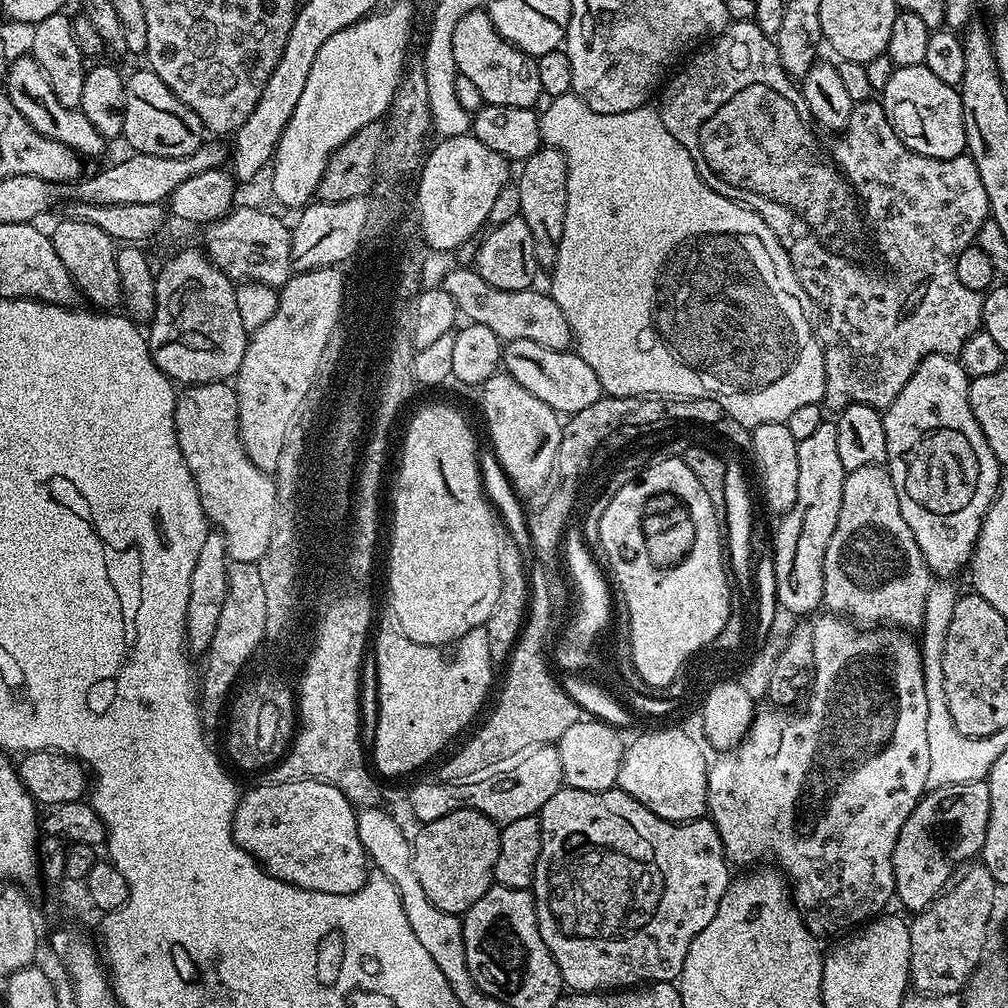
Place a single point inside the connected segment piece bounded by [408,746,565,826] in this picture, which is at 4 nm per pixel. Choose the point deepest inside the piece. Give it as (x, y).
(518, 793)

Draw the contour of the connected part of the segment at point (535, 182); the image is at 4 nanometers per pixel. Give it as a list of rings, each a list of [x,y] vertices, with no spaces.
[[[541,146],[519,165],[520,214],[534,238],[534,254],[541,269],[551,269],[562,242],[562,226],[566,226],[566,158],[557,150]]]

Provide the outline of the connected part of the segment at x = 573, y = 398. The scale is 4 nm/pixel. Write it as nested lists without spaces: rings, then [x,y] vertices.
[[[510,340],[502,348],[502,368],[522,390],[530,390],[536,398],[546,402],[556,413],[571,414],[594,406],[602,395],[598,374],[586,366],[586,362],[575,350],[563,352],[538,346],[538,342]]]

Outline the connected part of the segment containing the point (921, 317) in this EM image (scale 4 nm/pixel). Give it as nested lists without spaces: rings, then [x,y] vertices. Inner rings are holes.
[[[751,19],[740,20],[737,24],[736,21],[729,23],[728,27],[707,45],[707,48],[701,49],[702,52],[697,51],[691,57],[693,60],[685,66],[684,70],[676,77],[673,75],[667,81],[668,86],[666,84],[663,87],[662,93],[664,92],[664,94],[660,98],[660,104],[658,103],[658,111],[662,122],[666,122],[666,130],[670,130],[670,134],[674,134],[674,138],[678,138],[678,142],[682,142],[682,146],[686,146],[702,182],[706,182],[706,186],[710,186],[710,190],[758,213],[762,222],[766,222],[766,226],[770,226],[773,234],[780,239],[780,244],[786,250],[792,268],[796,272],[798,282],[808,295],[808,304],[814,309],[814,331],[824,355],[824,400],[828,402],[833,400],[836,406],[843,406],[851,402],[853,404],[869,404],[870,407],[877,410],[888,408],[894,402],[894,398],[898,398],[896,360],[900,363],[901,377],[907,378],[910,374],[914,374],[917,366],[930,354],[942,354],[943,356],[959,354],[965,342],[975,332],[981,331],[983,295],[970,290],[967,286],[962,286],[962,282],[958,282],[956,273],[956,258],[962,254],[964,248],[969,247],[975,241],[972,239],[979,234],[984,219],[987,221],[990,216],[986,186],[978,174],[975,160],[967,154],[954,158],[930,158],[926,154],[918,154],[914,150],[910,150],[904,145],[902,138],[898,138],[898,134],[894,134],[894,126],[890,126],[890,122],[886,118],[883,103],[876,98],[852,105],[850,122],[842,132],[842,135],[852,142],[842,142],[842,135],[829,134],[827,131],[821,130],[806,106],[797,81],[784,71],[775,39],[763,33]],[[848,172],[852,174],[852,178],[860,180],[862,186],[866,186],[866,202],[860,192],[860,186],[856,186],[856,182],[850,178]]]

